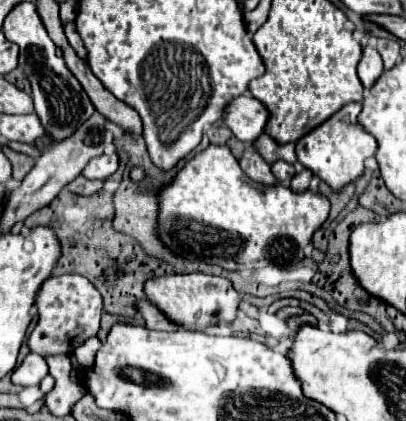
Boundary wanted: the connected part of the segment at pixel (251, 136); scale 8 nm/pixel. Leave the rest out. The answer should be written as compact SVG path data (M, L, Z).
M247 96L235 98L225 112L225 124L241 142L255 142L265 132L267 118L267 106Z

